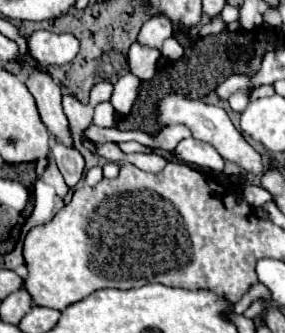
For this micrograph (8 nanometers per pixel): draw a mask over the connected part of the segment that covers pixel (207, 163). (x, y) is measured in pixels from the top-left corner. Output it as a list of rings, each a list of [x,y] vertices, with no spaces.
[[[187,137],[187,139],[179,141],[177,147],[171,151],[171,155],[177,161],[183,161],[187,165],[197,165],[197,167],[217,171],[217,173],[223,171],[223,163],[225,163],[223,157],[211,145],[207,145],[203,141],[197,141],[193,137]]]

